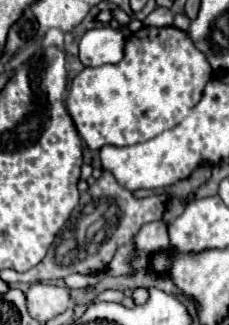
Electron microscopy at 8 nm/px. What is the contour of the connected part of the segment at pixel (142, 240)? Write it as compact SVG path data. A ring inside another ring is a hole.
M156 220L142 226L134 238L134 244L138 252L144 252L144 254L168 250L168 224L164 220Z

